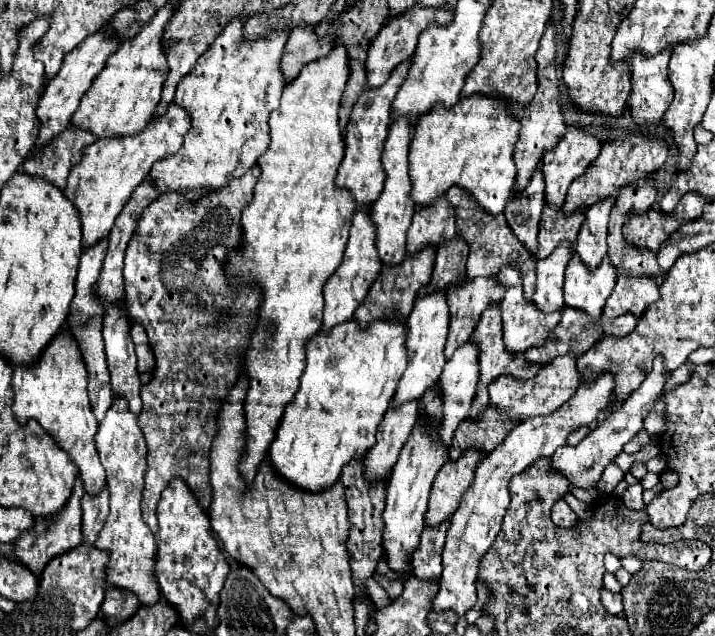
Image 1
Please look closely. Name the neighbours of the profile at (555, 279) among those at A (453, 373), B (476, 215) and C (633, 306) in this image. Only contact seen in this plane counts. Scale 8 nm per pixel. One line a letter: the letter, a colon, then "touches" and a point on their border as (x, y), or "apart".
A: apart
B: touches (535, 279)
C: apart

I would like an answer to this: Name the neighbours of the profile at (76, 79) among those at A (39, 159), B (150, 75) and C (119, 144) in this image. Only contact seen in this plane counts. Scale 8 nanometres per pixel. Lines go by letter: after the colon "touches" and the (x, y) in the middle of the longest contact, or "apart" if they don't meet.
A: touches (50, 140)
B: touches (92, 81)
C: apart

